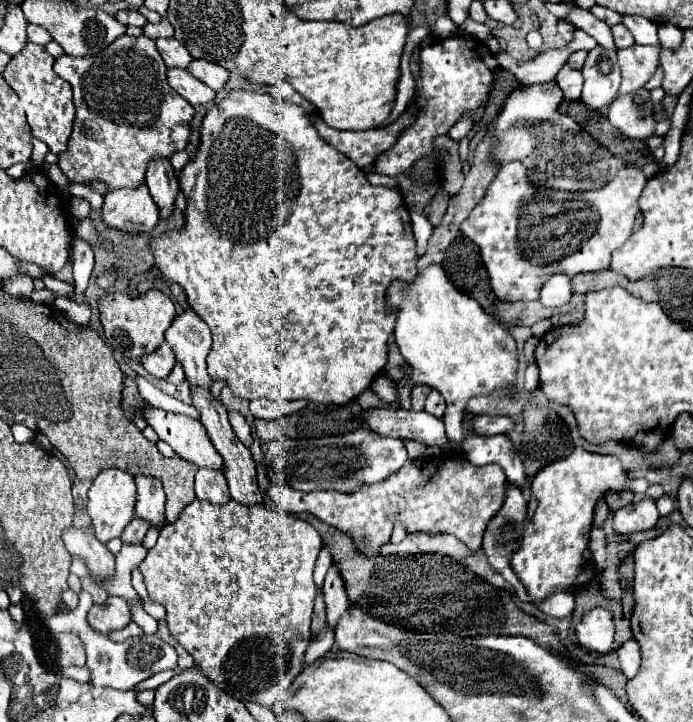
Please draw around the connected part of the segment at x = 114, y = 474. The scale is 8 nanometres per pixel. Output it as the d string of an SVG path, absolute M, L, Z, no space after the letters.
M108 468L104 472L100 472L88 492L88 514L92 518L94 524L94 534L100 542L108 542L112 538L122 536L122 530L126 528L126 524L134 518L134 506L136 506L136 484L134 478L124 472L124 470L116 470L116 468Z

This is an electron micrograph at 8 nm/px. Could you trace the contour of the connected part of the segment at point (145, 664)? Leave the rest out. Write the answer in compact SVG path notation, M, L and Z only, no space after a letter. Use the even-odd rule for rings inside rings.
M86 590L80 592L80 604L74 610L62 612L64 614L64 624L68 624L68 628L64 628L62 632L76 632L76 636L82 640L84 648L86 648L86 666L90 668L92 676L90 682L94 686L108 686L108 688L116 688L116 690L132 690L138 682L142 682L144 678L150 678L156 672L162 670L176 670L176 660L178 654L176 650L166 644L164 640L160 640L156 634L154 636L138 636L138 638L128 638L124 642L112 642L106 638L106 634L100 634L96 630L92 630L86 622L86 606L92 606L92 598Z

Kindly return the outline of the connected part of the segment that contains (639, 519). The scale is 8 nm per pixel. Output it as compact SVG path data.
M642 498L636 504L620 508L614 514L614 530L618 534L648 530L648 528L656 526L658 518L660 518L660 514L656 510L656 500L654 498Z

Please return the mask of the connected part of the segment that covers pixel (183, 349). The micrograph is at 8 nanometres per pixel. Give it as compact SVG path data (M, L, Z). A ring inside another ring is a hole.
M186 310L182 316L174 318L166 332L166 342L182 362L190 388L210 388L212 378L208 378L206 372L206 356L212 344L212 336L208 324L204 324L202 318L194 314L194 310Z

